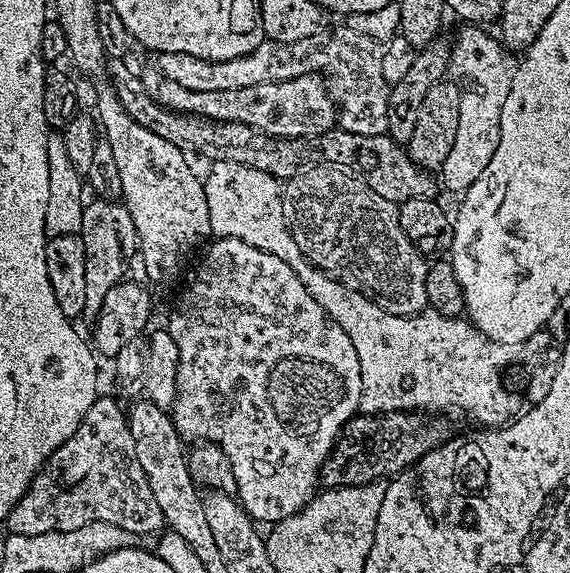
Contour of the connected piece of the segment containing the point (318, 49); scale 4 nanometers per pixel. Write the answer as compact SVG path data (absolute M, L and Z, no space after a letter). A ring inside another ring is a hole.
M348 26L342 28L324 27L314 36L307 36L307 40L294 42L260 42L257 49L241 58L226 62L208 62L195 56L187 56L183 52L163 52L157 54L155 68L167 80L179 84L182 88L191 88L191 92L227 92L227 88L251 88L251 84L264 82L286 82L304 74L324 75L327 79L330 97L336 104L340 129L355 132L356 135L373 136L386 134L388 130L388 98L390 86L383 76L384 47L373 37L355 32Z

